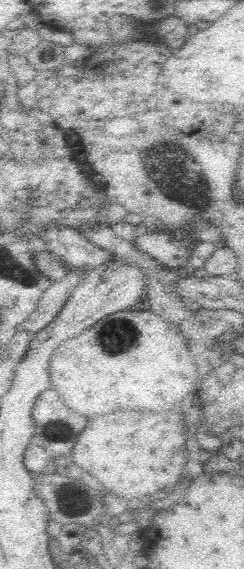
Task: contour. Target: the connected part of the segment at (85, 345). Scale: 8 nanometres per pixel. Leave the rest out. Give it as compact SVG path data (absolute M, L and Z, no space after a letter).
M141 307L131 311L116 312L106 316L103 320L99 320L99 322L96 322L91 328L84 330L79 336L70 338L55 348L48 366L50 389L53 389L65 403L65 406L75 412L80 419L81 414L93 418L93 416L101 416L105 412L115 412L115 410L156 410L174 405L188 405L191 396L200 384L197 382L197 367L194 363L194 357L190 354L189 344L191 343L189 340L186 340L184 334L179 332L174 326L171 326L163 317L154 315Z

